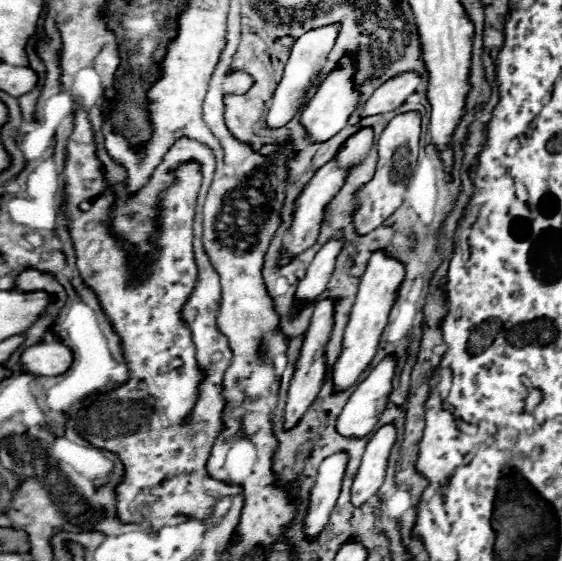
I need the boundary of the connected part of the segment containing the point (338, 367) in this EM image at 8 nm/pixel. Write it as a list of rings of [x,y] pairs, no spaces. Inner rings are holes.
[[[376,249],[368,261],[366,273],[360,281],[360,291],[350,313],[350,321],[344,333],[344,351],[338,363],[332,367],[332,379],[336,389],[346,389],[356,383],[360,373],[370,365],[378,351],[378,343],[384,327],[388,325],[388,315],[398,299],[398,289],[406,277],[406,265],[398,257],[390,257],[384,249]]]

